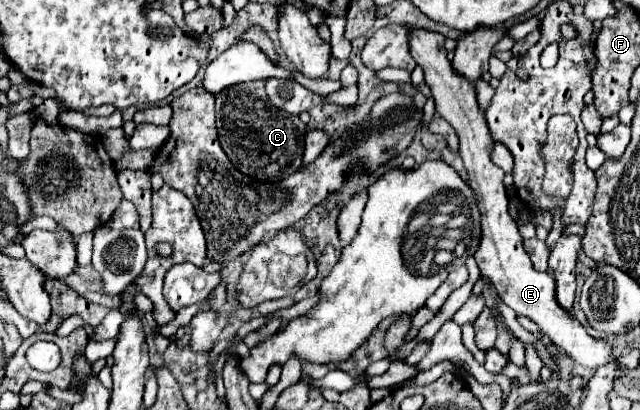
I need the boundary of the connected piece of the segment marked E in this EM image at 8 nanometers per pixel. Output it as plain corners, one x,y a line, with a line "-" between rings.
415,29
409,35
409,51
415,63
423,69
425,81
431,87
431,93
435,97
437,113
451,123
451,127
457,131
461,141
461,159
469,175
469,187
473,189
473,195
477,199
477,207
481,213
481,243
475,251
477,265
483,275
495,285
499,297
505,305
509,305
515,313
525,315
533,319
543,335
549,337
551,343
555,343
563,353
567,353
571,359
585,367
601,367
607,361
611,361
611,347
605,341
597,341
587,335
585,327
567,311
563,311
555,303
555,279
549,273
539,273
533,269
533,263
523,249
523,239
517,231
517,225
513,217
509,215
509,201
505,199
505,187
503,187
503,169
491,163
491,152
494,141
479,103
475,97
475,89
467,83
467,79
459,79
455,71
451,71
451,63
445,53
445,37
441,33
433,33
427,29

